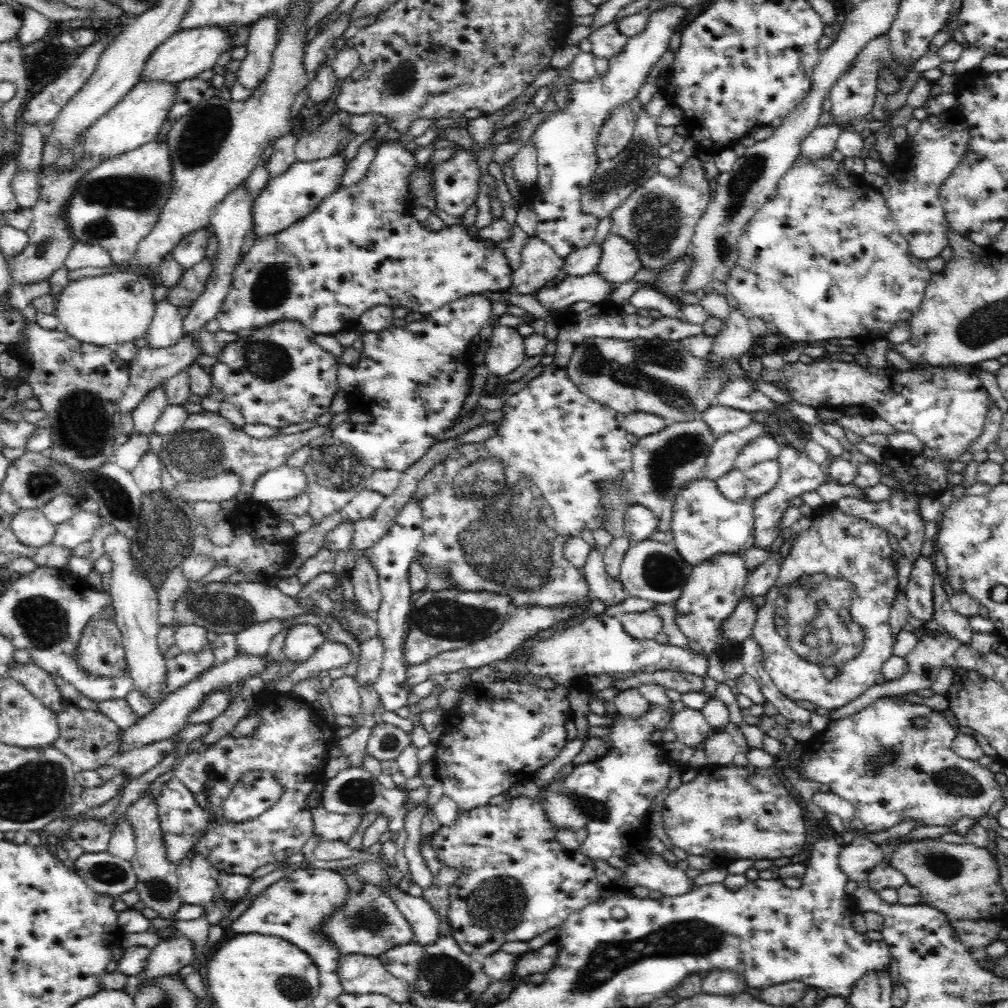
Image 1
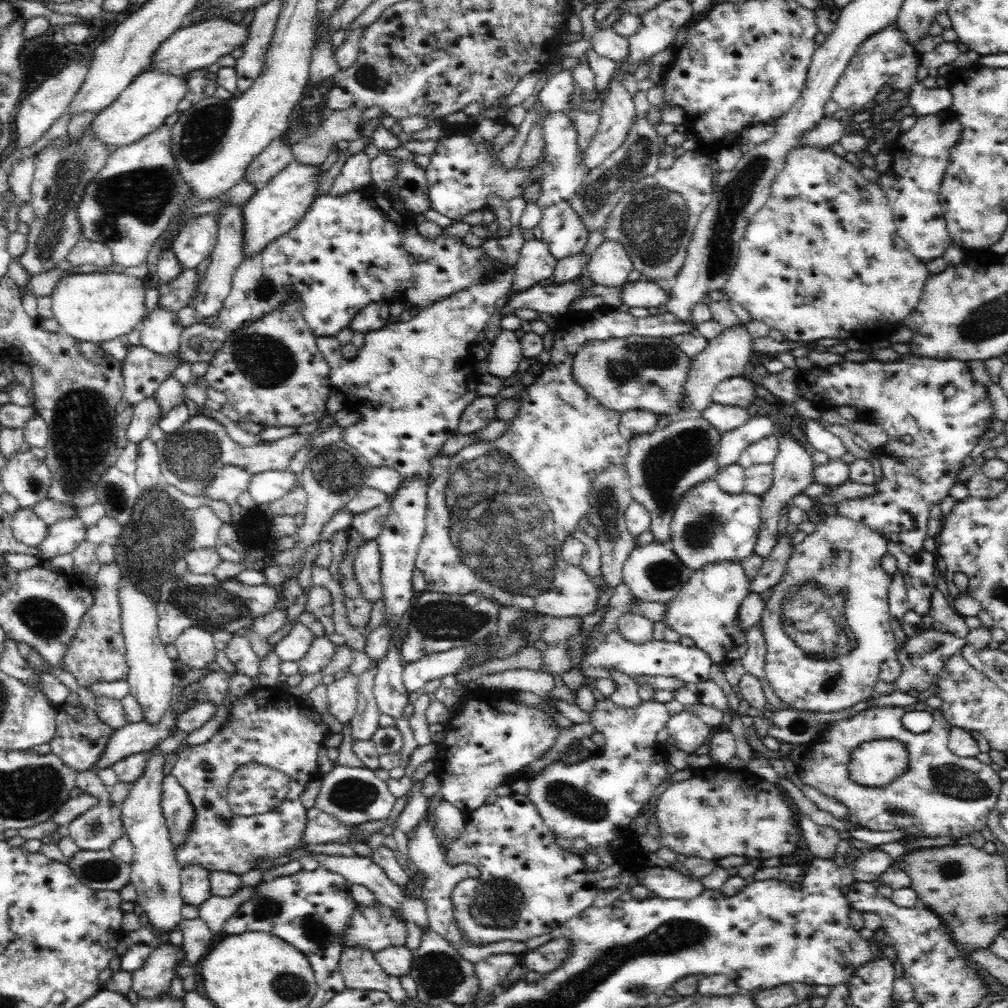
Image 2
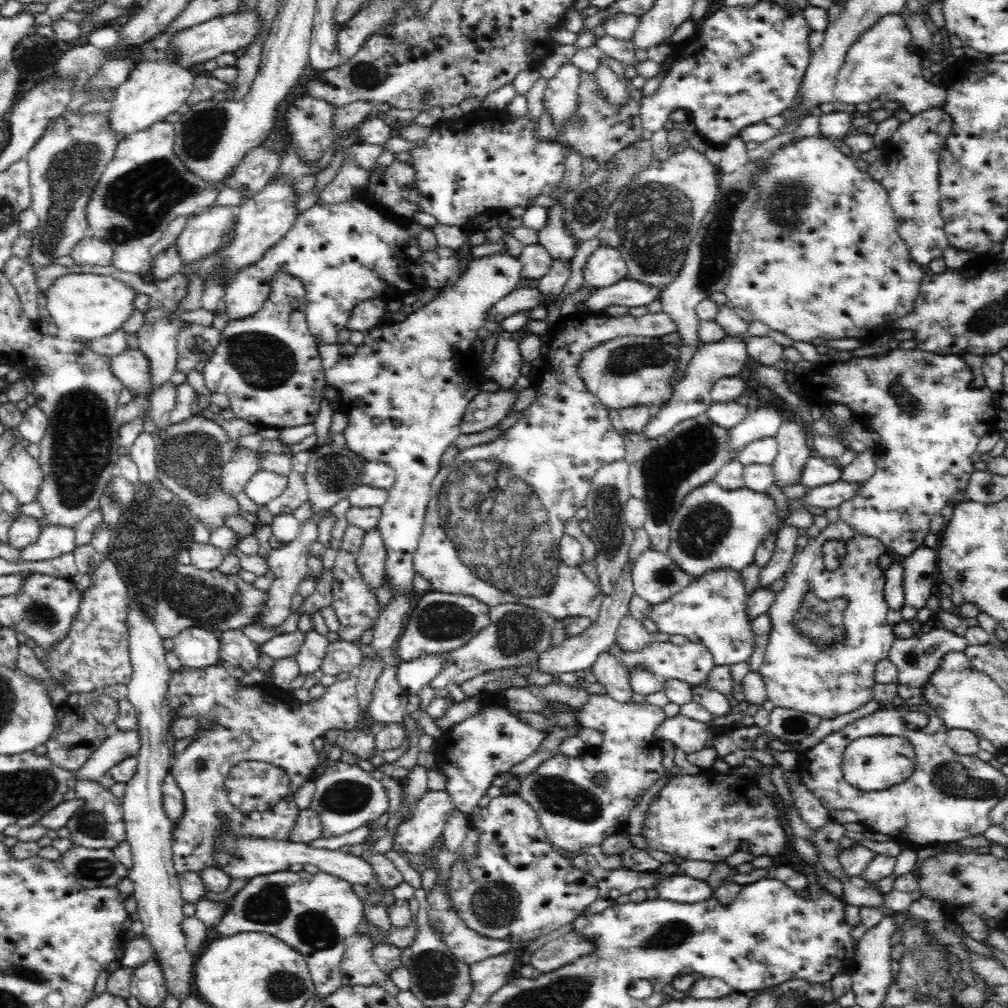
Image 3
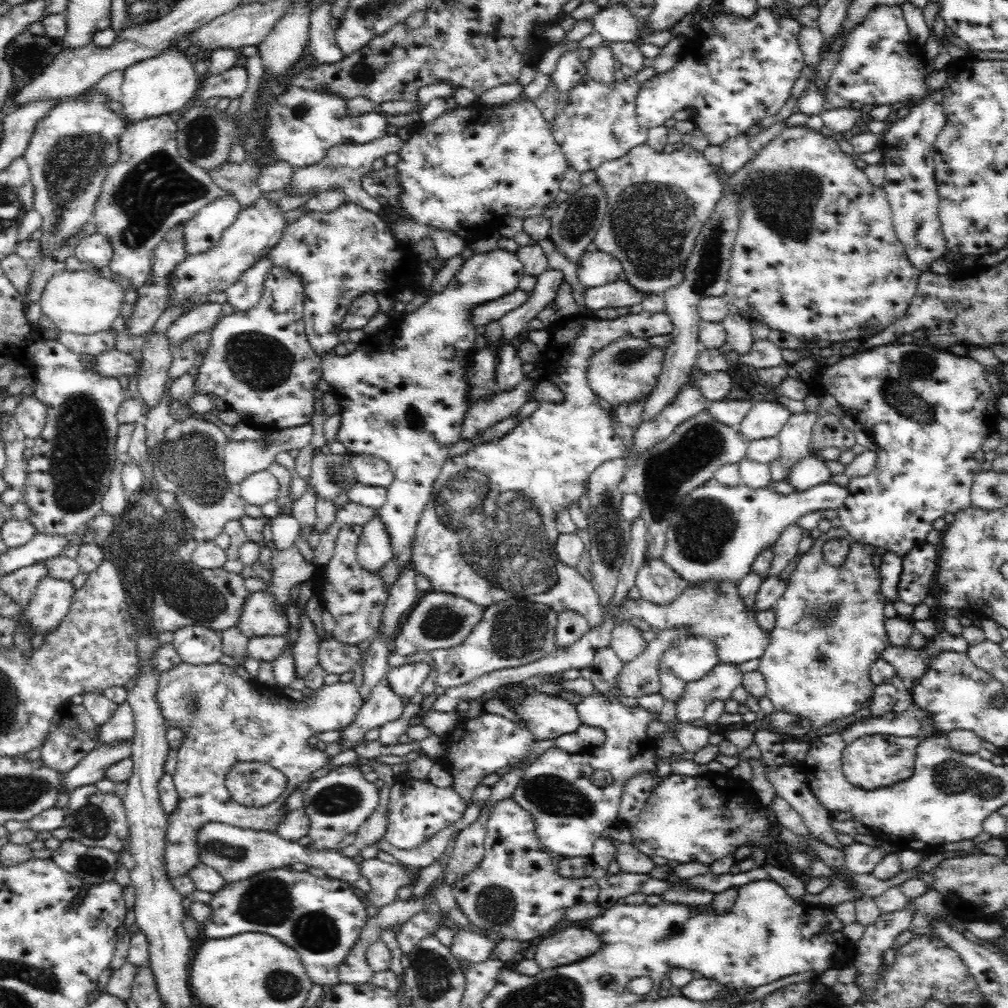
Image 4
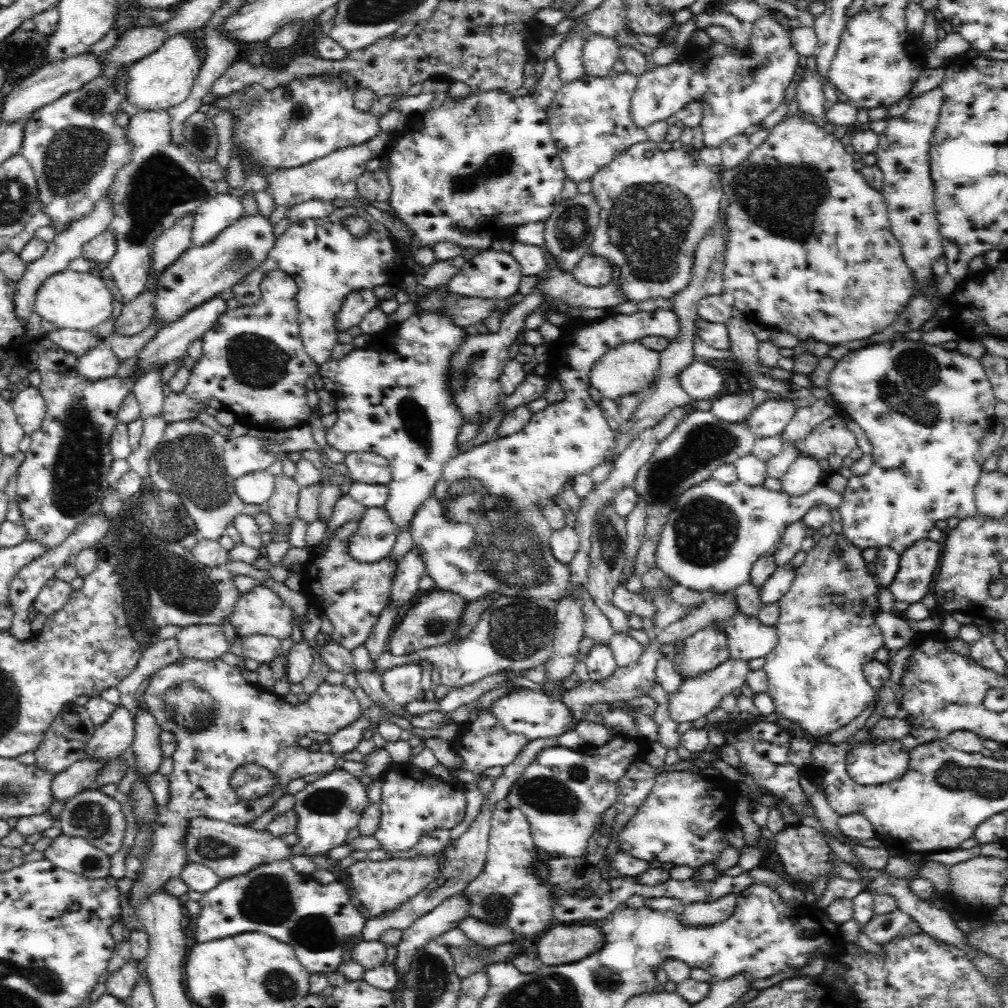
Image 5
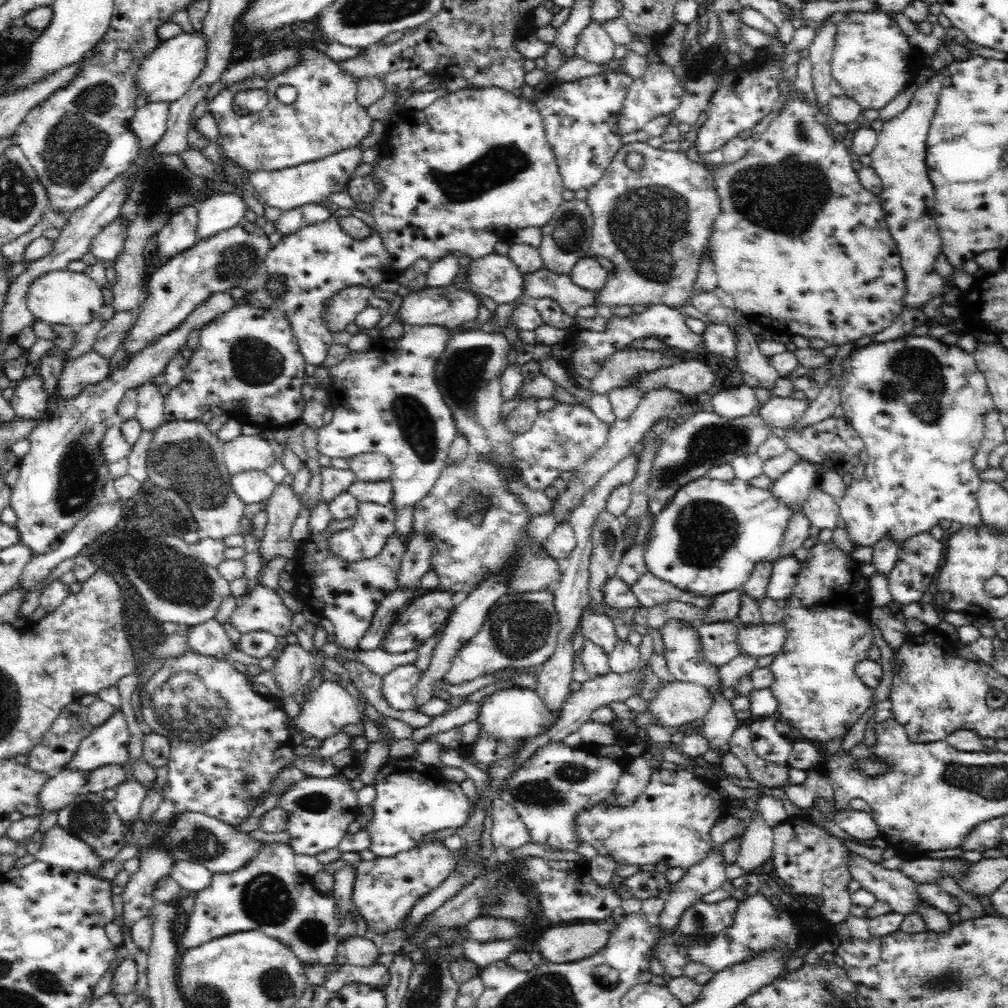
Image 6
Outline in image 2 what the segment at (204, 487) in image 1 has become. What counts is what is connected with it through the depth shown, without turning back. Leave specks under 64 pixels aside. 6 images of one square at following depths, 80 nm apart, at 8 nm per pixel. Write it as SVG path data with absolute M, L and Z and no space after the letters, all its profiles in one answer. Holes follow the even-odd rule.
M223 465L212 480L212 484L206 488L206 497L228 503L232 518L242 520L248 511L238 505L237 498L247 490L252 475L248 468Z

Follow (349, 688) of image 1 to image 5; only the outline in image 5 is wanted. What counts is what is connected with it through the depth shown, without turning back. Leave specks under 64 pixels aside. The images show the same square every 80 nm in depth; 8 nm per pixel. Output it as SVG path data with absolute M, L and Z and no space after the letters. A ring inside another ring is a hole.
M180 656L176 662L162 666L150 679L150 686L146 688L144 702L156 725L162 732L170 732L176 740L176 749L173 753L172 763L174 770L167 776L168 793L170 798L164 806L157 807L153 832L146 842L144 854L140 856L140 868L133 878L128 892L128 904L137 912L142 901L150 898L157 890L162 889L170 878L178 877L182 868L186 866L186 849L184 838L187 825L196 816L215 819L233 826L248 827L252 820L262 816L262 813L272 802L276 802L284 794L288 782L293 778L306 775L328 775L340 768L340 762L330 753L309 752L297 744L300 737L311 735L332 736L338 730L347 728L356 722L361 715L358 700L354 692L344 685L335 686L324 682L320 684L306 702L295 708L286 704L285 698L278 696L270 690L262 690L258 684L249 684L244 679L242 671L236 665L230 665L222 659L198 660ZM250 765L262 766L263 770L276 777L277 787L267 795L252 800L243 799L234 792L230 779L238 768Z

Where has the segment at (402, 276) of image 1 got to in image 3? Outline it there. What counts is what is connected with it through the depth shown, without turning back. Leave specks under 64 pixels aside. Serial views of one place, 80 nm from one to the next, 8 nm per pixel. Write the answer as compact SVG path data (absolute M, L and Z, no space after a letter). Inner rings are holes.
M358 196L352 197L348 202L342 202L342 204L334 204L334 206L329 206L328 204L314 204L314 206L310 207L309 210L306 210L304 214L300 214L297 216L294 225L286 232L286 235L276 244L272 246L270 250L262 256L262 259L255 262L254 266L248 266L248 268L244 268L244 270L240 270L236 276L234 276L234 280L230 282L230 286L225 288L225 296L223 297L223 302L225 308L227 309L227 315L229 320L236 320L236 318L246 318L246 316L252 316L260 306L262 306L262 302L268 298L270 295L270 286L268 282L270 282L270 278L274 273L278 273L279 271L284 271L287 274L290 274L302 281L305 287L305 299L306 299L306 310L305 310L305 319L306 324L308 325L308 330L310 334L313 336L313 340L317 346L330 346L330 344L337 344L337 332L340 332L343 328L345 328L346 322L348 322L348 318L350 318L350 310L356 306L357 302L362 302L362 300L366 300L366 298L380 298L386 302L392 301L396 298L401 298L406 296L406 294L416 295L423 288L434 288L434 290L442 291L447 287L453 286L460 277L460 274L463 271L466 271L469 268L469 263L473 260L472 258L464 258L464 260L458 260L458 252L456 250L447 250L446 248L437 248L434 252L426 252L423 254L417 246L417 236L413 238L408 229L408 225L412 221L410 218L398 217L392 213L388 213L388 211L383 212L382 209L378 206L378 203L372 198L373 202L365 202L364 199L359 198Z

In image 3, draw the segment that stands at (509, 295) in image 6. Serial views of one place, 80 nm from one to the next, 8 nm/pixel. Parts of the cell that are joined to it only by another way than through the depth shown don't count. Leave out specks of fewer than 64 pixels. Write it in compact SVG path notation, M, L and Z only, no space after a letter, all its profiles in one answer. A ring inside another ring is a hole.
M499 253L491 256L484 256L478 259L473 259L469 263L469 268L460 274L459 280L450 287L440 291L433 300L423 305L418 310L408 313L405 320L394 322L391 325L384 325L381 327L374 327L368 330L368 336L364 338L364 343L357 346L356 353L354 355L340 355L337 344L330 344L330 346L318 346L319 356L321 357L321 363L324 370L324 378L330 386L334 386L337 390L338 400L340 401L340 410L347 416L346 427L341 432L346 440L346 447L352 452L359 454L362 459L365 460L379 460L384 464L394 469L396 480L394 480L393 488L387 492L387 499L385 503L380 506L380 518L377 522L377 529L382 535L384 546L387 550L387 557L385 560L385 574L390 578L390 584L394 586L394 592L410 592L413 590L412 582L415 573L413 556L416 552L416 544L418 538L420 538L420 532L422 532L422 522L424 522L424 516L426 508L428 506L431 497L431 485L437 472L441 469L441 458L444 451L453 444L453 442L462 434L461 422L464 418L466 409L470 401L478 394L482 389L483 378L480 376L478 369L474 365L478 361L478 356L475 354L475 348L478 345L478 337L476 336L476 330L483 325L482 320L486 318L486 308L490 308L492 304L496 304L500 298L508 296L510 292L513 292L521 286L522 277L522 264L518 261L518 258L510 256L508 253ZM424 360L436 360L438 366L436 366L436 372L432 376L424 376L422 370L426 370L426 364L422 368L422 362Z

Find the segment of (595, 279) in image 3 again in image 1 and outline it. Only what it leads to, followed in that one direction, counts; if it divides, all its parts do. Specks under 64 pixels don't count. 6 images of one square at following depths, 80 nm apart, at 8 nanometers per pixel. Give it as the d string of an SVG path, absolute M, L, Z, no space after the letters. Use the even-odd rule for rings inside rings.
M609 234L600 246L600 263L594 274L603 282L614 286L629 282L641 269L635 247L624 238Z

